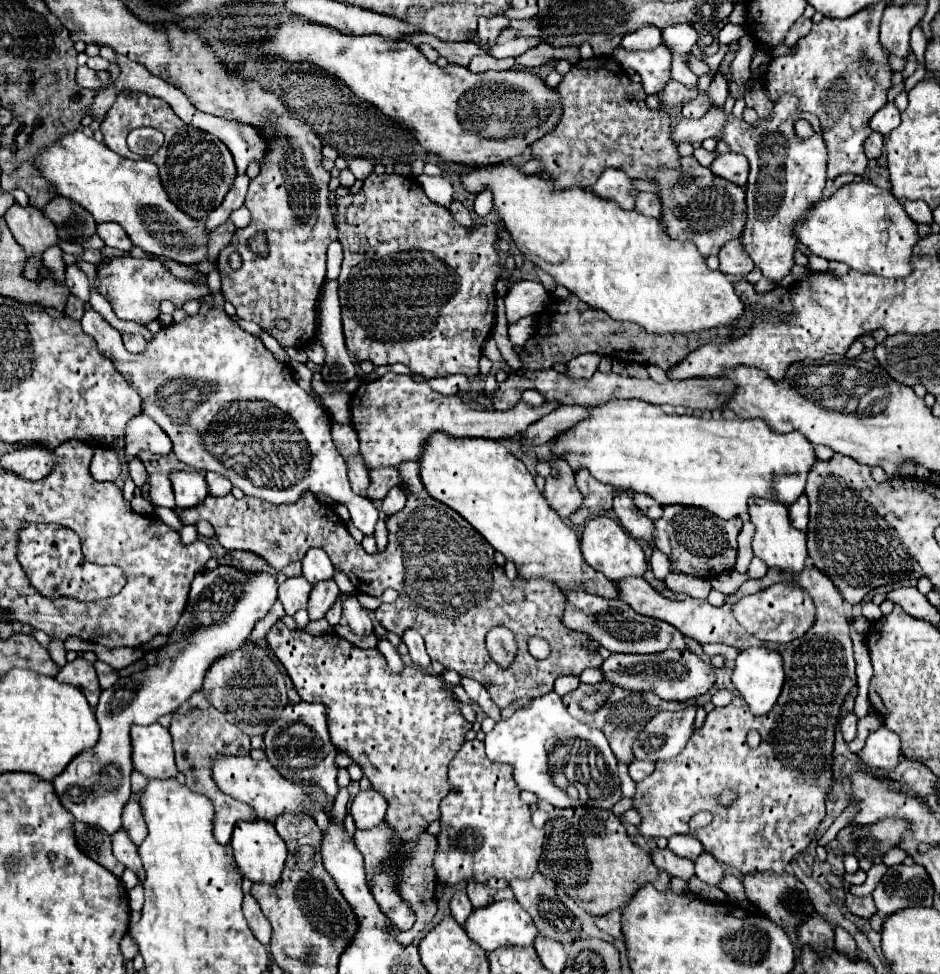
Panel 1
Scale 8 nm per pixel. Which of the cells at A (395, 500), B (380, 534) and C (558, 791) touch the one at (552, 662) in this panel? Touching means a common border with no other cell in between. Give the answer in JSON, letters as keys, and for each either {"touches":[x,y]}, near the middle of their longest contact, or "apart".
{"A":{"touches":[402,508]},"B":{"touches":[387,537]},"C":{"touches":[541,695]}}

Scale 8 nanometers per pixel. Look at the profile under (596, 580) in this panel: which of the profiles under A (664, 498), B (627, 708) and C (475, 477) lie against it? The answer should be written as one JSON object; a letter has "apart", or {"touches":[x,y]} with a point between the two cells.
{"A":"apart","B":"apart","C":{"touches":[594,593]}}

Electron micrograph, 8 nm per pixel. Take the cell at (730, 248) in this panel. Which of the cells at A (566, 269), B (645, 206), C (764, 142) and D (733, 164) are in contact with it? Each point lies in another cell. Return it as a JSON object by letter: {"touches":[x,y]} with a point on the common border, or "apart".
{"A":{"touches":[725,273]},"B":"apart","C":{"touches":[747,252]},"D":"apart"}

